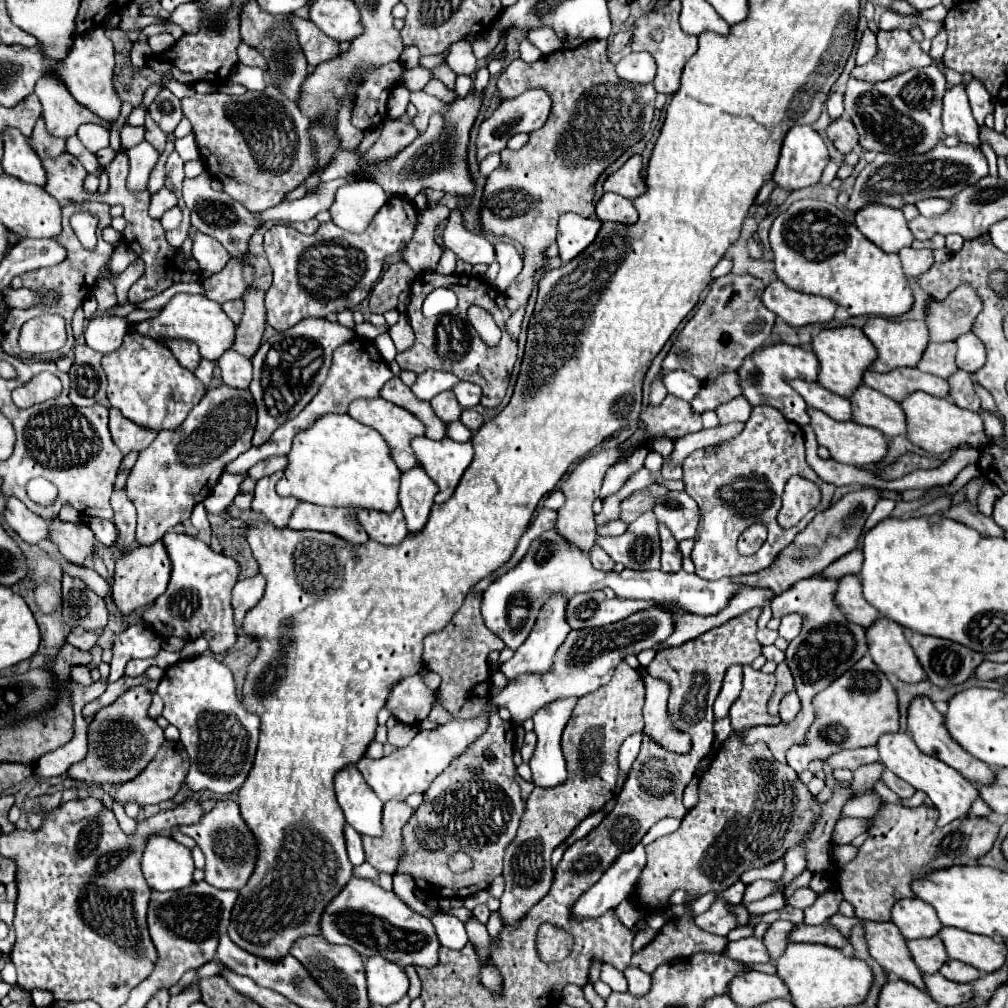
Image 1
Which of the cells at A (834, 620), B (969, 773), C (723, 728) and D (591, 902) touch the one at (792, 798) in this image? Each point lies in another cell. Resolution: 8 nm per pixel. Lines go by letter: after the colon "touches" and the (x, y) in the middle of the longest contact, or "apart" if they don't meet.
A: touches (765, 745)
B: apart
C: touches (726, 739)
D: touches (641, 870)

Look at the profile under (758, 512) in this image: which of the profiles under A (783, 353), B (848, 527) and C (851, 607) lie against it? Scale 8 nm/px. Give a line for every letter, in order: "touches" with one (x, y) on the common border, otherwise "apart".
A: touches (781, 413)
B: touches (784, 547)
C: apart

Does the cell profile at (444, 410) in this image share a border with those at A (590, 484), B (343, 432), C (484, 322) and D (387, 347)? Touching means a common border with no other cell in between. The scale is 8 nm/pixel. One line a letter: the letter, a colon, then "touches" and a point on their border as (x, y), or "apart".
A: apart
B: apart
C: apart
D: apart

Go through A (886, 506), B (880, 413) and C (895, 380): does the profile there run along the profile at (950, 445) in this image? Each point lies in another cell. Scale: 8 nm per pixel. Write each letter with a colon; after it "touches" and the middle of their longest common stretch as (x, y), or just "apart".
A: apart
B: touches (905, 417)
C: touches (926, 392)

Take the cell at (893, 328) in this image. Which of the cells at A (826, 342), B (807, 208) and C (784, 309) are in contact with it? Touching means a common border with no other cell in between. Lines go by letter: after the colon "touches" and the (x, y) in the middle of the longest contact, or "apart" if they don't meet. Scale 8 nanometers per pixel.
A: touches (873, 345)
B: touches (885, 317)
C: apart

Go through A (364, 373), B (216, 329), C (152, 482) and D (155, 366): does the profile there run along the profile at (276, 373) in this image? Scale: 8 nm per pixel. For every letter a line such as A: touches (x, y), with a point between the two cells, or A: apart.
A: touches (312, 397)
B: apart
C: touches (256, 415)
D: apart

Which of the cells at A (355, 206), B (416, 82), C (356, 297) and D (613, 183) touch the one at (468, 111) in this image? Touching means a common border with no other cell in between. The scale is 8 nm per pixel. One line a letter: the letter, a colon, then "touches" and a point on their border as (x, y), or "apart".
A: touches (378, 183)
B: apart
C: touches (400, 196)
D: apart

